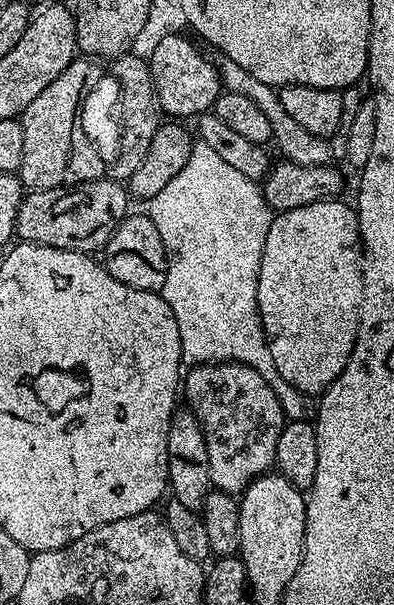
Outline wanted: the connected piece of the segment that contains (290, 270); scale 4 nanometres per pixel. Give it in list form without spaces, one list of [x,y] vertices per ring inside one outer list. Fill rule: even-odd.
[[[339,198],[326,201],[314,201],[314,205],[302,205],[302,209],[290,209],[279,212],[270,225],[270,233],[266,233],[266,249],[262,249],[262,261],[258,273],[258,309],[260,323],[264,327],[264,336],[270,349],[270,357],[274,357],[274,365],[278,369],[281,380],[291,387],[305,393],[323,393],[333,381],[346,369],[350,361],[350,353],[356,344],[356,334],[360,324],[360,306],[362,305],[362,289],[364,288],[364,256],[360,241],[360,219],[356,215],[355,206],[348,207]]]

